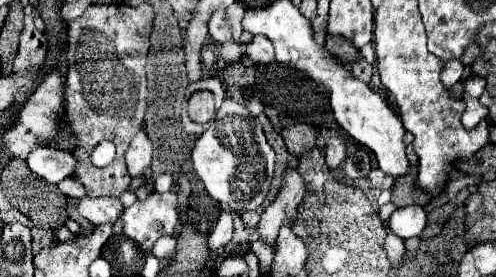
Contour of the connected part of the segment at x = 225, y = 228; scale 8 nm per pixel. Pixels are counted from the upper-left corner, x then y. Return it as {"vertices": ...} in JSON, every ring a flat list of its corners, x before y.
{"vertices":[[223,213,221,219,217,221,215,229,209,233,209,241,207,241,209,249,217,251,219,247,225,247,231,241,231,235,233,235,233,215]]}

